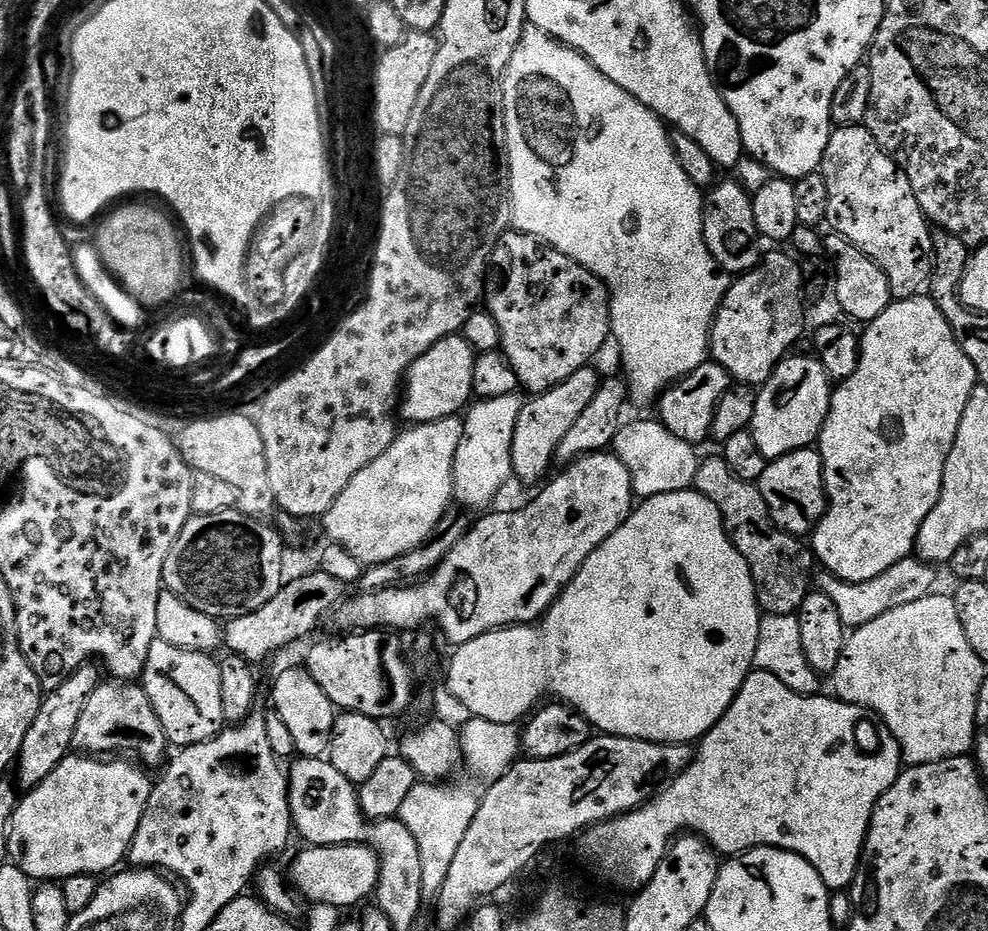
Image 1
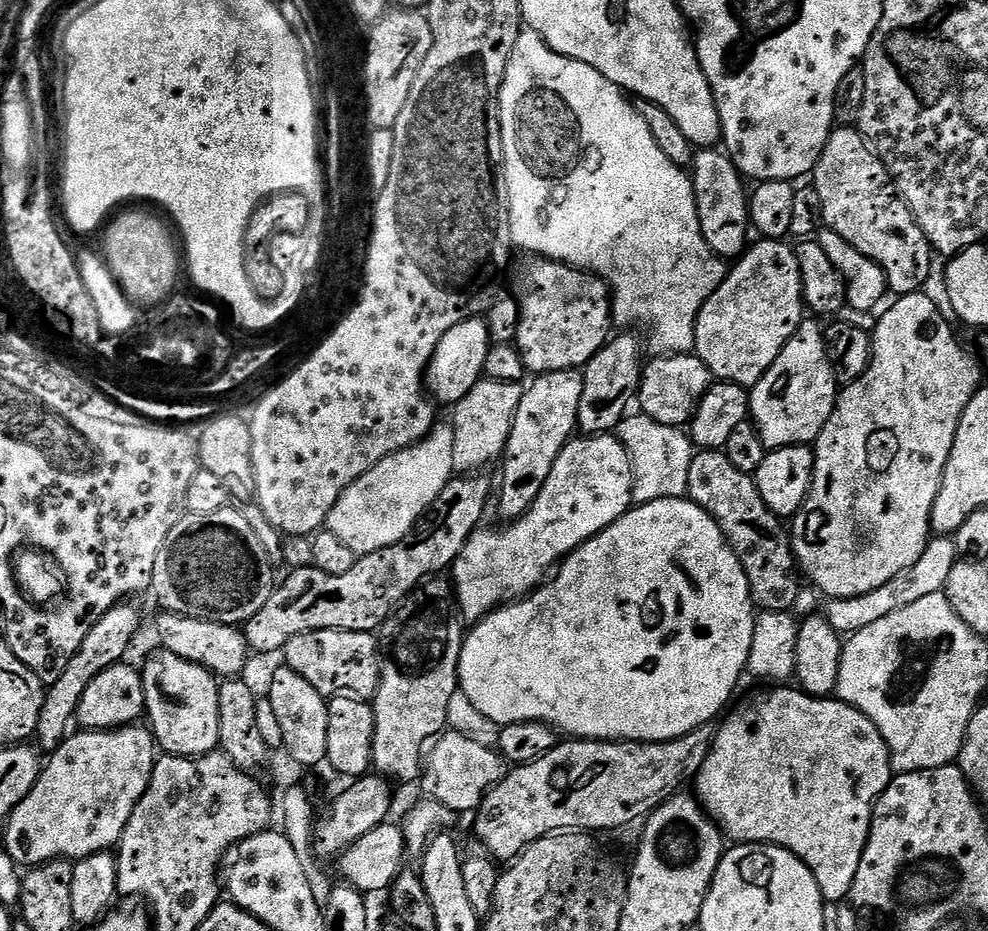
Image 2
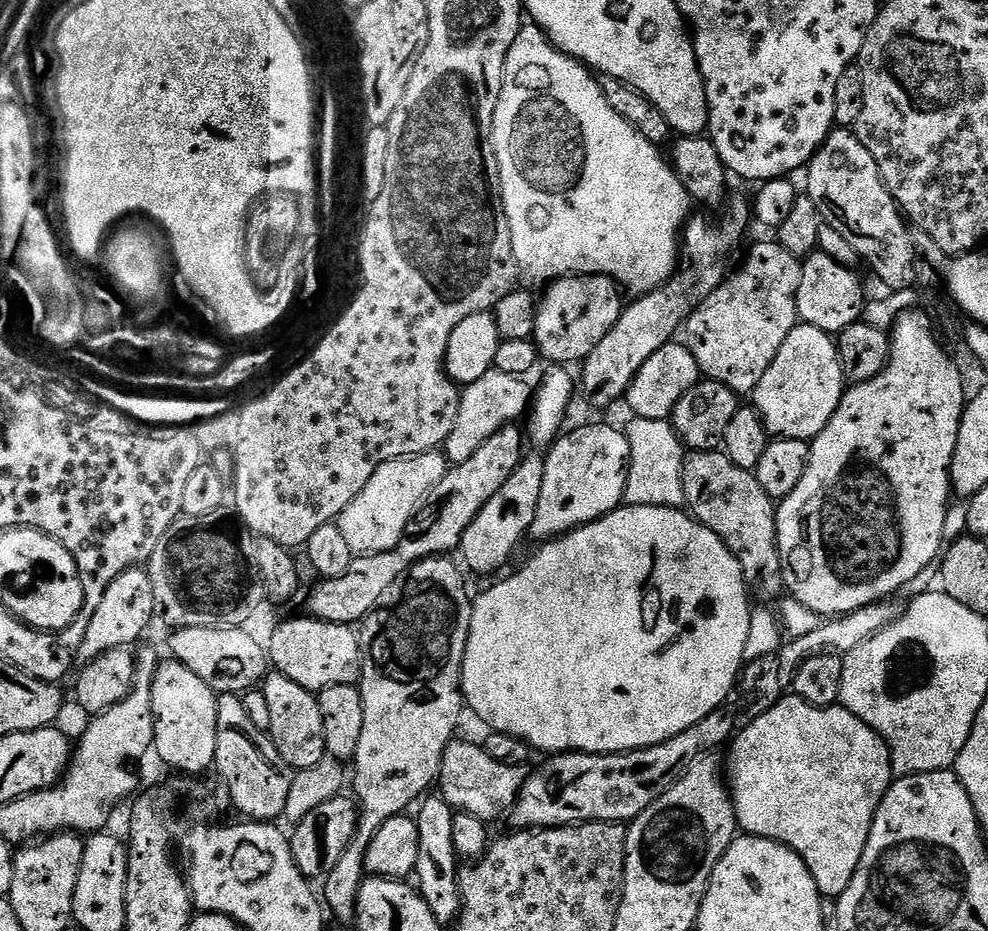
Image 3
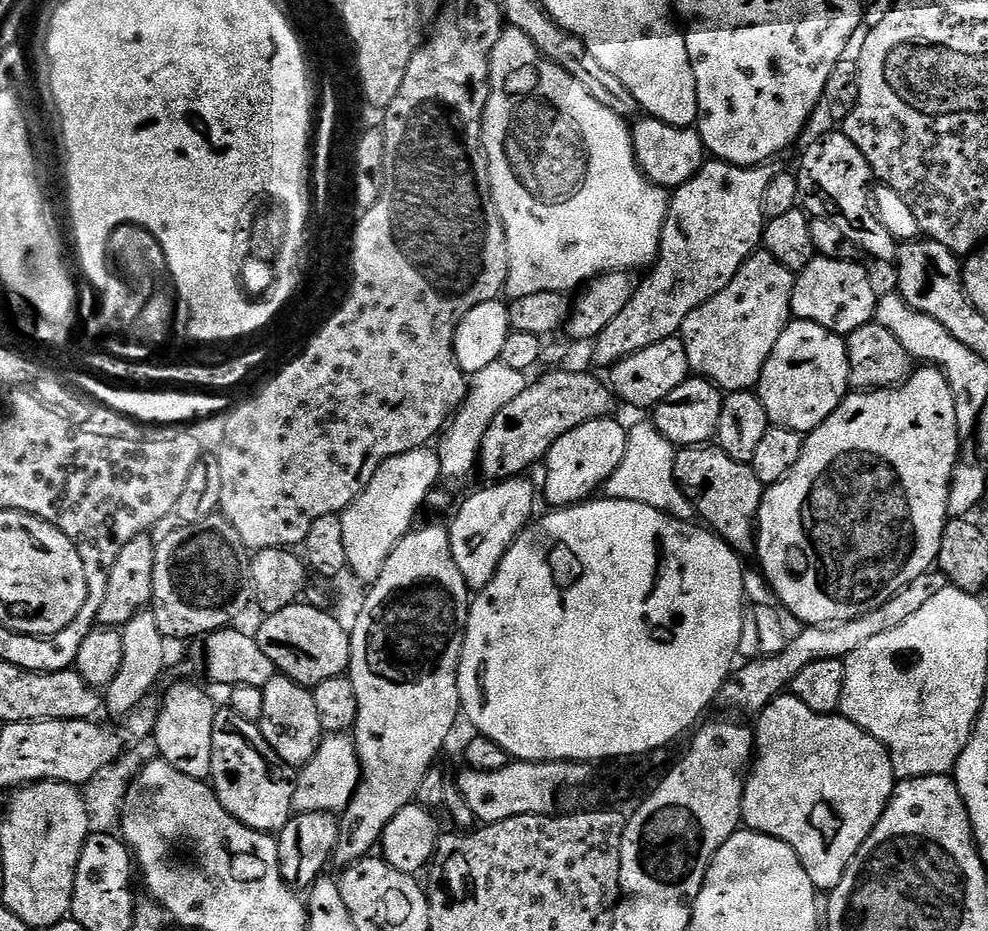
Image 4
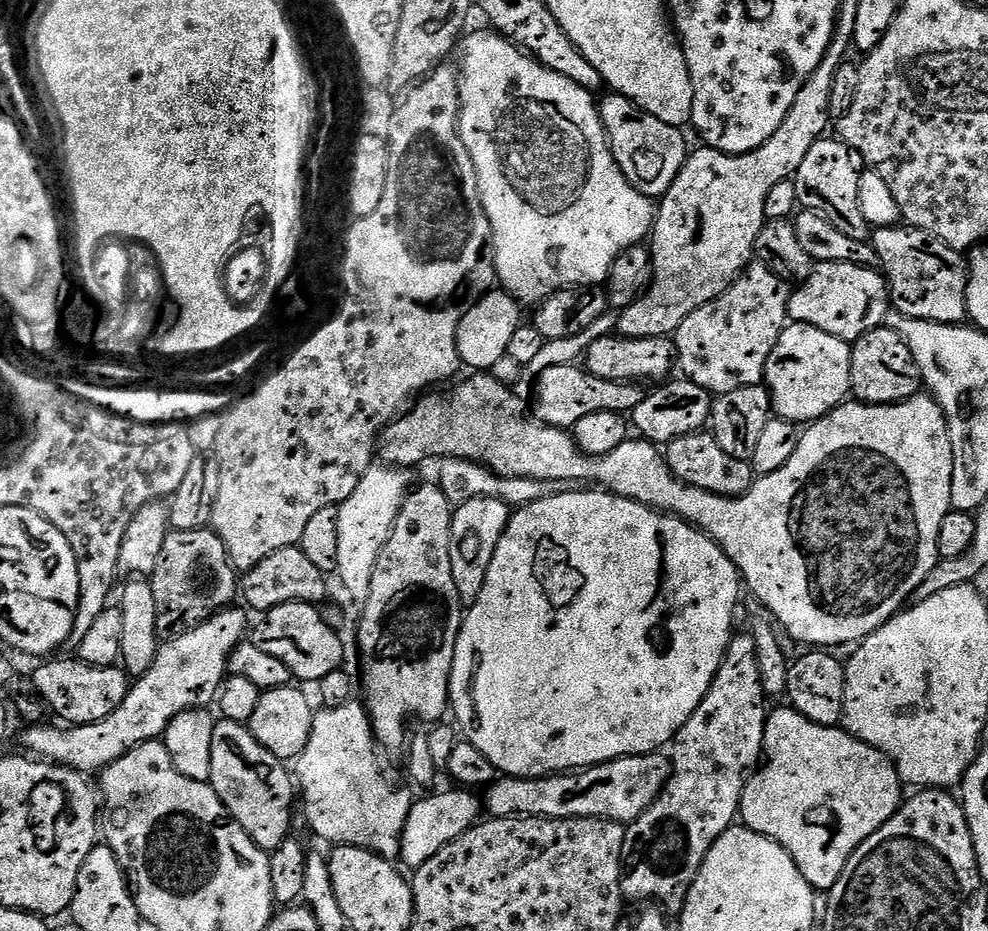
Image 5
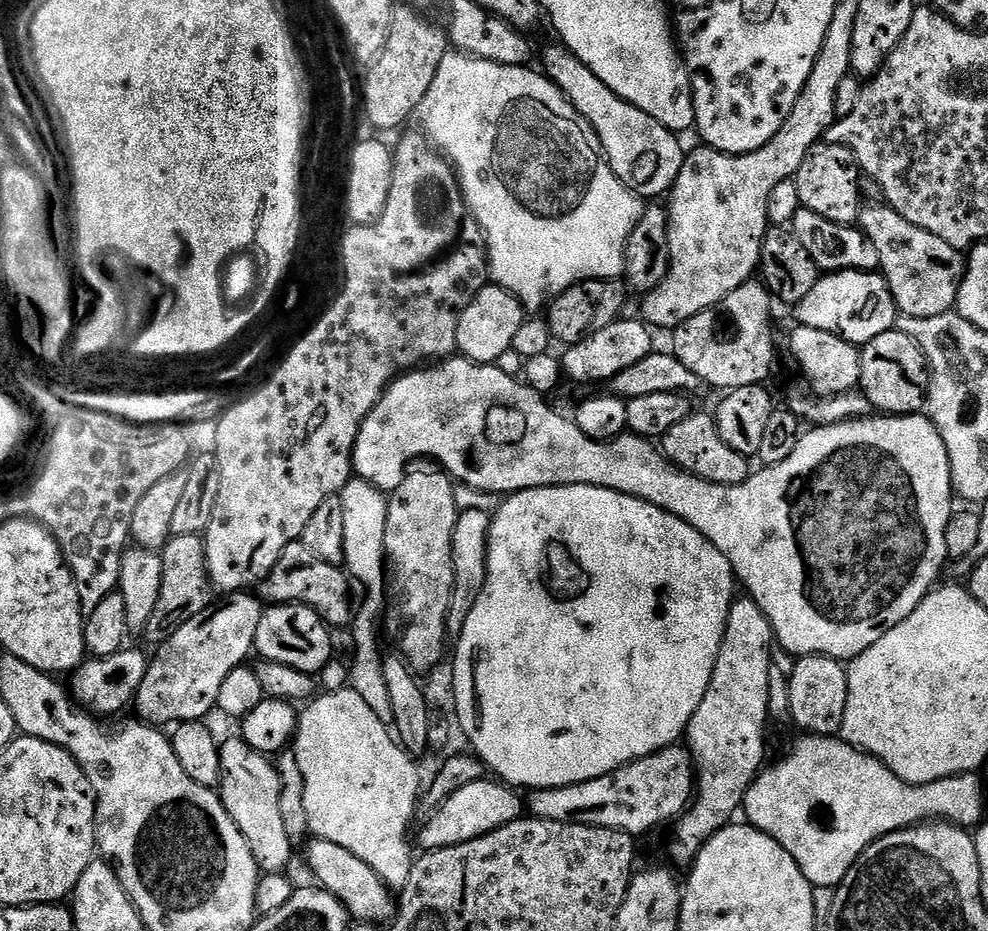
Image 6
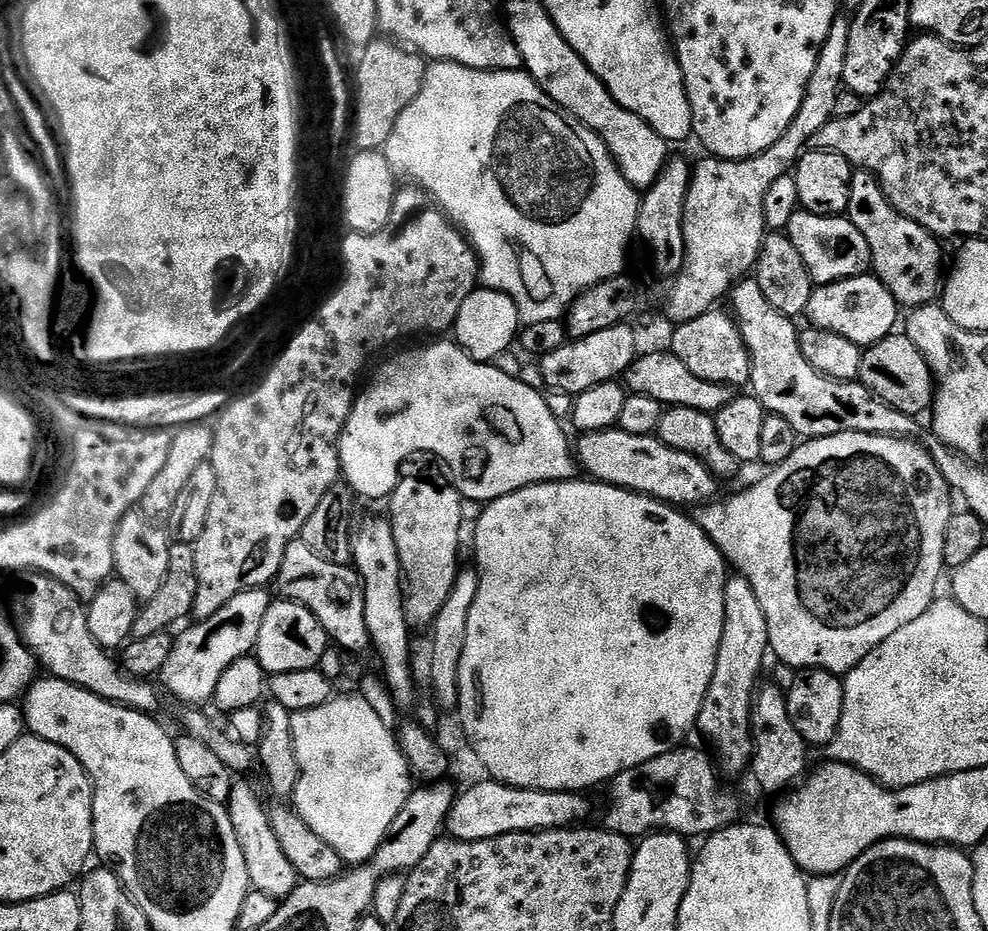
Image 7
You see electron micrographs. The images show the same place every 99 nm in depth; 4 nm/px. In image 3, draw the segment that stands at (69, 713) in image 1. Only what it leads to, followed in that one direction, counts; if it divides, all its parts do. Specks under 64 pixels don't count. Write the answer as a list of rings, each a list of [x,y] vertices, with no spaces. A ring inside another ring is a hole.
[[[137,566],[123,572],[110,584],[106,594],[102,594],[102,602],[98,610],[94,610],[90,626],[86,626],[86,638],[82,638],[82,646],[78,646],[76,664],[83,666],[110,650],[135,645],[135,640],[151,626],[152,619],[157,619],[157,616],[154,582],[150,582],[147,571]]]

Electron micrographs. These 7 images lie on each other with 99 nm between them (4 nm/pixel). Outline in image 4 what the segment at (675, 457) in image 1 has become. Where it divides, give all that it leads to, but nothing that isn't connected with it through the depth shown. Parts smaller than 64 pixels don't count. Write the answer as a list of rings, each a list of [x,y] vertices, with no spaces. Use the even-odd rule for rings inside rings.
[[[645,420],[629,429],[627,450],[618,470],[607,480],[603,493],[607,499],[634,501],[650,505],[652,509],[665,512],[680,521],[691,523],[697,519],[696,508],[681,493],[673,472],[676,457],[675,445],[662,434],[651,421]]]

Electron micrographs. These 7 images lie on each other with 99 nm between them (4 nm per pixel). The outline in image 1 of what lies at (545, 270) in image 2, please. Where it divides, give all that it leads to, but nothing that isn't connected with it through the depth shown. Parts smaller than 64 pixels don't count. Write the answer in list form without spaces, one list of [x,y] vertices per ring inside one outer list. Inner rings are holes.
[[[509,230],[504,233],[503,238],[498,242],[498,246],[494,246],[490,261],[490,272],[494,279],[486,292],[486,311],[492,315],[494,322],[498,322],[498,330],[500,331],[499,351],[503,352],[510,362],[514,374],[518,376],[520,388],[523,391],[528,391],[528,394],[539,394],[558,386],[562,382],[566,382],[566,378],[570,378],[570,374],[574,374],[579,368],[585,367],[591,361],[588,360],[591,356],[596,356],[603,350],[604,343],[609,343],[612,330],[612,315],[608,305],[607,286],[593,272],[586,270],[578,262],[574,262],[566,254],[559,252],[557,248],[552,248],[549,244],[541,244],[540,241],[532,236],[527,236],[524,232]]]

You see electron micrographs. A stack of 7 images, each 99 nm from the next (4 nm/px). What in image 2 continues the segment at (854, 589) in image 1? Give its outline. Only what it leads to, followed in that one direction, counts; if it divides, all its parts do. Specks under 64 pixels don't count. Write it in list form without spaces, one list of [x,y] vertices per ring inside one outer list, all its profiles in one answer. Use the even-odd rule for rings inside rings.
[[[940,534],[929,539],[926,550],[910,570],[902,570],[895,578],[890,578],[878,590],[870,590],[870,594],[862,594],[854,598],[834,598],[826,596],[815,586],[801,587],[794,609],[797,617],[822,615],[834,626],[834,630],[841,634],[851,634],[858,630],[866,630],[873,622],[886,618],[886,614],[894,614],[894,610],[902,610],[902,606],[914,606],[914,602],[928,597],[930,594],[943,592],[946,578],[950,578],[950,570],[954,570],[957,562],[956,541],[951,535]]]

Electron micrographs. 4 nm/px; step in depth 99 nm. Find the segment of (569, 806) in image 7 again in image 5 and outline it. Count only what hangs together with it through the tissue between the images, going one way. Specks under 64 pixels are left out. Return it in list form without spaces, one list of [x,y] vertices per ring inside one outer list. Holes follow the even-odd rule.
[[[456,790],[460,792],[436,792],[424,794],[424,797],[417,799],[412,805],[410,814],[404,823],[404,833],[400,835],[399,859],[404,860],[403,867],[408,870],[415,870],[430,862],[442,846],[454,842],[466,830],[470,830],[481,819],[482,804],[475,800],[473,793],[468,790]]]

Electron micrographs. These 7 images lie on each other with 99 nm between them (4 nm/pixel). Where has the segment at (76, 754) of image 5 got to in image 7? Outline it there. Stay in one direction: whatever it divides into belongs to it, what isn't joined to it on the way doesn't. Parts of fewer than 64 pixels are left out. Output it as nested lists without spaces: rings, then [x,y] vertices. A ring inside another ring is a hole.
[[[267,587],[248,588],[230,598],[230,602],[210,618],[189,623],[189,628],[173,639],[170,656],[158,674],[163,691],[188,704],[184,706],[204,706],[207,700],[209,703],[215,697],[218,678],[226,674],[230,662],[236,662],[255,649],[262,618],[274,599],[273,593],[268,591]]]

